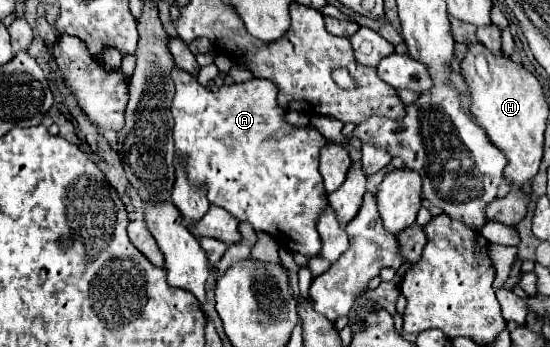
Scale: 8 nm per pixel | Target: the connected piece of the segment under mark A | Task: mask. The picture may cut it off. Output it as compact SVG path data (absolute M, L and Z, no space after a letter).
M175 69L173 71L173 81L175 81L175 87L177 87L177 93L175 93L175 99L173 99L173 119L175 119L173 139L175 139L175 151L177 151L177 157L187 167L187 175L189 175L191 185L197 185L197 187L199 185L207 185L207 199L209 199L211 205L223 207L225 211L229 211L239 221L249 221L255 227L255 231L269 233L281 247L287 247L291 253L303 253L303 255L309 255L309 257L317 257L321 247L323 247L323 243L319 239L315 223L317 223L317 217L323 211L323 205L327 201L327 199L323 199L325 189L323 189L323 179L321 179L321 173L319 173L319 151L327 143L325 137L315 127L291 127L289 123L285 123L285 119L283 119L285 109L277 105L277 101L275 101L277 99L277 87L269 79L257 79L255 77L255 79L245 81L245 83L223 85L219 91L209 91L203 85L199 85L199 81L195 77L191 77L189 73L185 73L181 69Z

